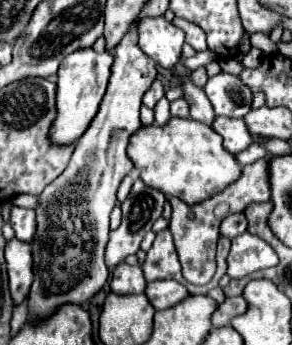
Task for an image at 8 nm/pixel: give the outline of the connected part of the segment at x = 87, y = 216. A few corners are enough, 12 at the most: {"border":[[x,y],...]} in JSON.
{"border":[[133,25],[97,115],[39,195],[29,313],[105,285],[153,61]]}

